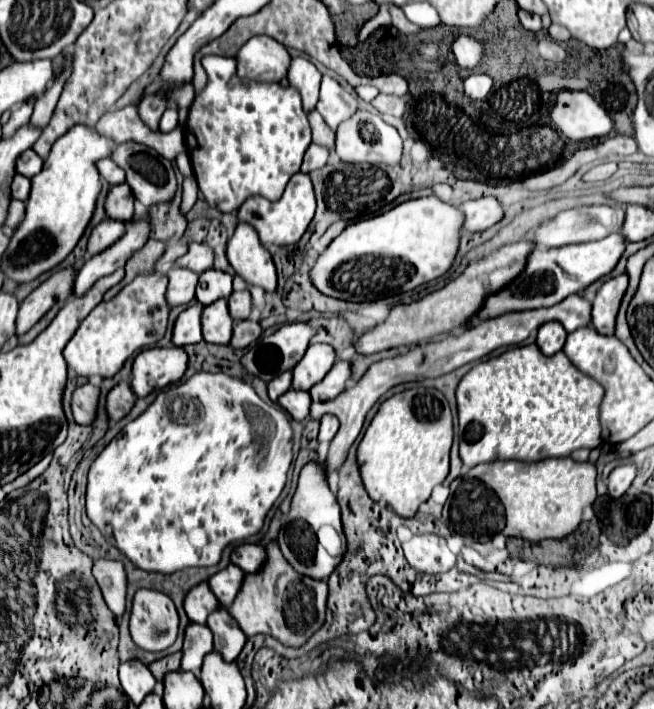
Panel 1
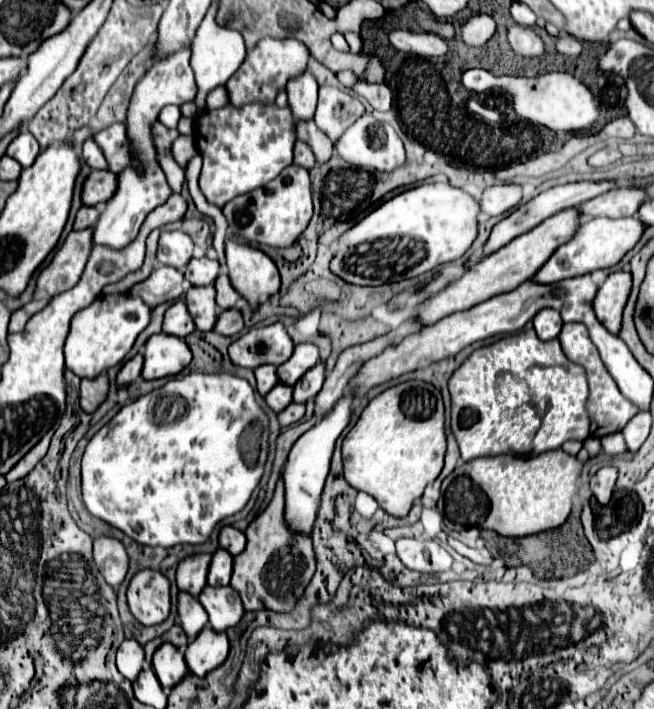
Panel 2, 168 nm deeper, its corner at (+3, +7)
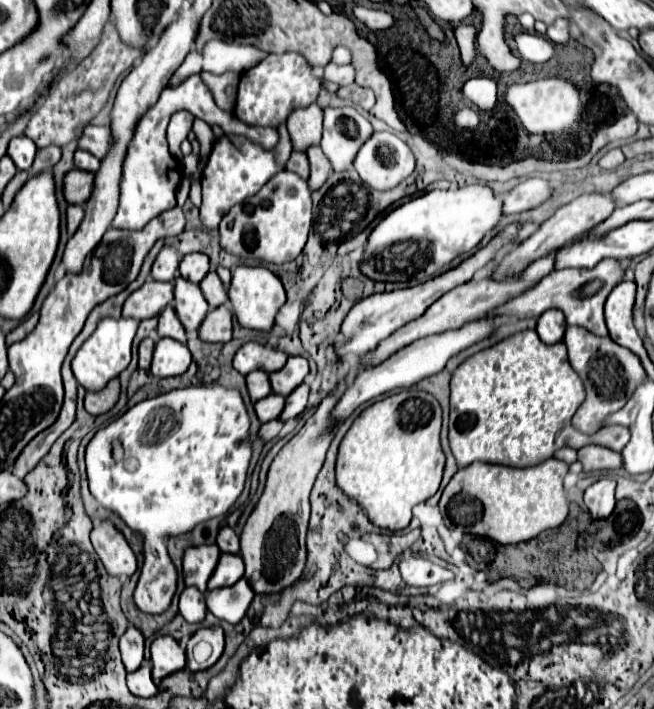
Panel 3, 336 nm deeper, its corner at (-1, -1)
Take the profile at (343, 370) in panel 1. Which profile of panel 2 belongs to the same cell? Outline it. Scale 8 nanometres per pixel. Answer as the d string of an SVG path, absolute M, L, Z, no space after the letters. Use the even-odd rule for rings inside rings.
M318 363L294 385L292 401L306 403L308 399L314 399L316 393L322 389L322 383L324 383L324 363Z

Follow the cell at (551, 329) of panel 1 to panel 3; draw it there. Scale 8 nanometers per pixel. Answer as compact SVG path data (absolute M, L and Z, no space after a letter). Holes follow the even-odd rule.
M552 309L552 311L546 311L544 315L540 315L536 333L540 335L540 339L546 345L554 345L554 343L562 341L564 331L566 331L566 321L564 321L564 315L562 313L556 313Z

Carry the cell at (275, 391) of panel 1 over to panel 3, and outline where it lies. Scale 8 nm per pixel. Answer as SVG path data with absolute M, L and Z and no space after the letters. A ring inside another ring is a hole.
M252 371L246 375L246 381L248 381L248 391L250 391L250 399L256 403L260 401L262 397L268 397L272 393L272 387L270 387L270 377L268 373L264 371Z

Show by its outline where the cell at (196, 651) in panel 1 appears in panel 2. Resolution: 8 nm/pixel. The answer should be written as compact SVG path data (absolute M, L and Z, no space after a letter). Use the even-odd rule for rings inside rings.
M184 591L178 593L178 615L180 615L180 625L184 627L190 641L208 623L208 615L204 613L204 607L200 605L198 597L192 597L190 593L184 593Z

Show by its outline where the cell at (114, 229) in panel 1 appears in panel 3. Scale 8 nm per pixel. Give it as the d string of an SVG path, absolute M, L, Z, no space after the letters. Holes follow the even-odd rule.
M70 205L68 211L66 211L66 229L68 229L68 235L74 235L76 229L80 227L80 221L84 219L84 207L82 205Z

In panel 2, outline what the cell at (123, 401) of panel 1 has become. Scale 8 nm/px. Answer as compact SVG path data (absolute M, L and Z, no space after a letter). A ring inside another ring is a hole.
M140 353L134 355L130 361L126 361L118 373L118 385L130 385L142 373L142 363L144 363L144 359Z

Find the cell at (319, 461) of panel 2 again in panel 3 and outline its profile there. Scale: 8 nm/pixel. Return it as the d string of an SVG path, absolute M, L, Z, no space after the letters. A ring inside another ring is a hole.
M470 321L468 325L460 327L460 329L454 329L454 331L448 331L448 333L438 333L436 337L424 337L422 341L414 341L412 345L406 345L404 349L400 349L398 353L394 353L392 357L388 357L388 361L384 361L384 365L378 365L376 369L368 369L368 371L360 371L352 383L348 383L344 395L338 399L336 407L332 409L332 421L336 427L340 427L362 403L374 399L374 397L380 397L382 393L388 393L388 391L394 391L394 389L402 389L402 387L412 387L414 383L434 375L434 373L440 373L448 359L452 355L456 355L458 351L478 343L480 339L488 337L490 333L494 331L494 325L484 325L484 321Z

